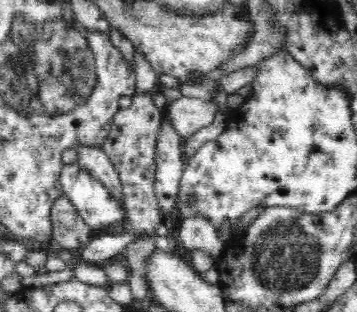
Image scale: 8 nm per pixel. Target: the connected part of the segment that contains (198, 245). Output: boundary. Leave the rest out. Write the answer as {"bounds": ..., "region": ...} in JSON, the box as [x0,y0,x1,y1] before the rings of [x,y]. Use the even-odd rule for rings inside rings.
{"bounds":[179,216,227,261],"region":[[[191,216],[183,218],[183,223],[179,229],[179,241],[186,250],[205,251],[213,261],[217,261],[227,243],[219,239],[216,228],[203,216]]]}

